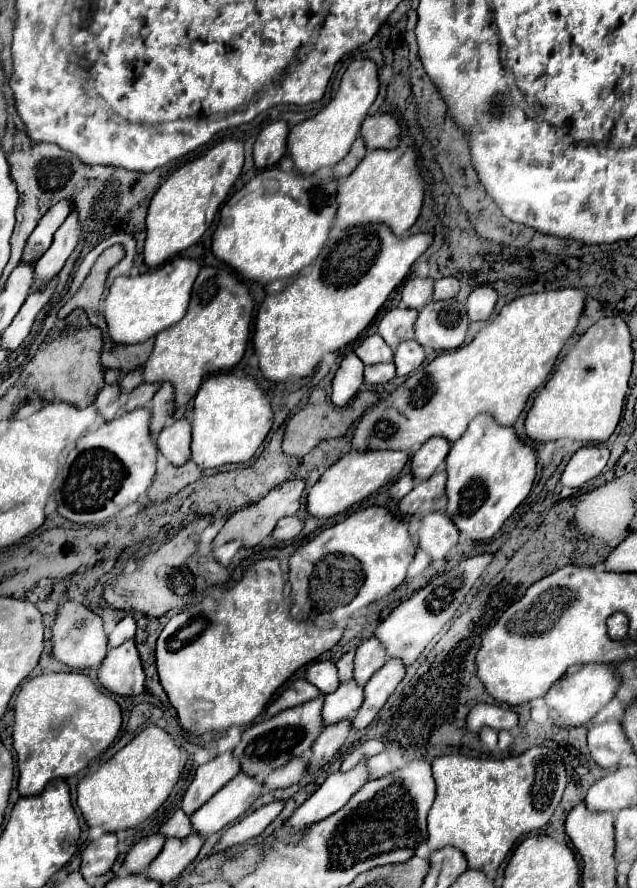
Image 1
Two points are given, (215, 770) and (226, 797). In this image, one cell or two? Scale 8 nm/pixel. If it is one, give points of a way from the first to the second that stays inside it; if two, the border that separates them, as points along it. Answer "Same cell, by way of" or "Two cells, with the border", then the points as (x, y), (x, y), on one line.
Two cells, with the border (190, 817), (241, 772)

